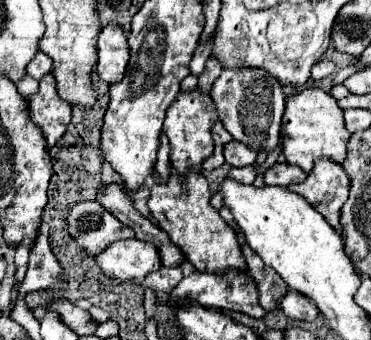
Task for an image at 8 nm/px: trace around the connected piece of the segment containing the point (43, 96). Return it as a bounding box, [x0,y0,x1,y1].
[28,74,72,148]

